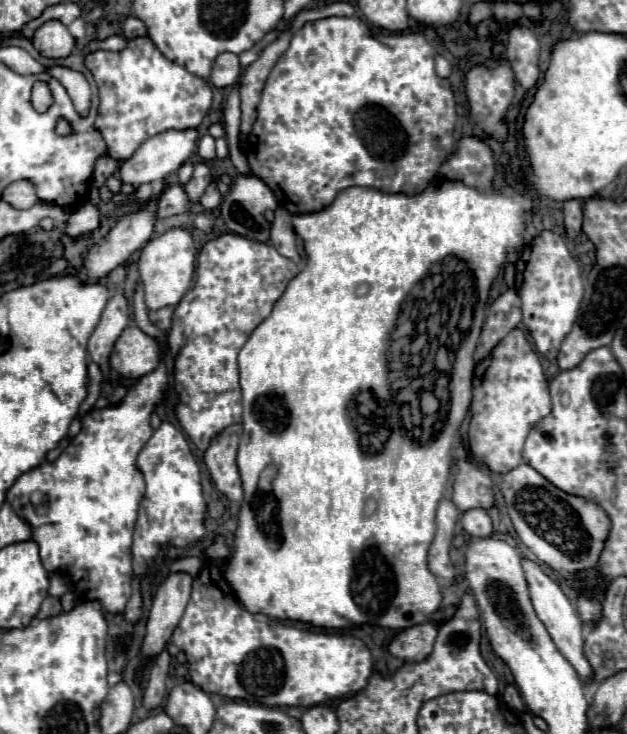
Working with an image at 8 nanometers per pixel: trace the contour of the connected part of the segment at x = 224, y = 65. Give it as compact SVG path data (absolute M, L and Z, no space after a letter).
M229 52L219 54L213 62L209 82L217 88L225 88L225 86L233 86L237 78L239 78L239 56Z

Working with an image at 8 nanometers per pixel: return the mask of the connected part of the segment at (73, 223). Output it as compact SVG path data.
M83 204L75 212L71 212L69 220L65 222L65 234L69 238L81 238L95 232L101 226L103 214L93 204Z

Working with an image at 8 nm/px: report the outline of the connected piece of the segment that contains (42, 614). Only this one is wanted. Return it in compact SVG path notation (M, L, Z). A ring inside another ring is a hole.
M47 596L45 600L43 600L43 604L41 604L41 608L39 608L39 612L37 612L37 618L51 618L51 616L57 616L61 612L61 602L59 602L59 598L51 598L51 596Z

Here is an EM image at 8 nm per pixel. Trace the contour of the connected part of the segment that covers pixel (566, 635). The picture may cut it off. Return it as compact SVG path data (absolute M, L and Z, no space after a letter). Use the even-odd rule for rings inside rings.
M523 558L521 564L523 564L525 578L527 578L531 602L533 602L533 608L535 608L539 620L545 624L545 628L547 628L547 632L551 634L551 638L553 638L555 646L559 648L559 652L573 664L573 668L579 672L581 680L587 684L593 672L591 672L589 662L587 662L585 656L583 656L583 624L581 624L581 620L579 620L573 604L569 602L569 598L567 598L567 594L563 592L563 588L561 588L553 578L549 578L549 576L541 570L541 566L539 566L537 562Z

